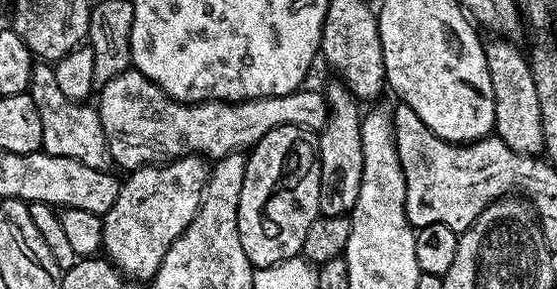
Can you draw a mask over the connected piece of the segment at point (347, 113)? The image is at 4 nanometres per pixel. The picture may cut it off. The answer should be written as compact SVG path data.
M334 82L325 88L327 105L330 108L327 121L318 133L320 160L320 216L346 216L361 194L361 119L360 101L341 82Z

